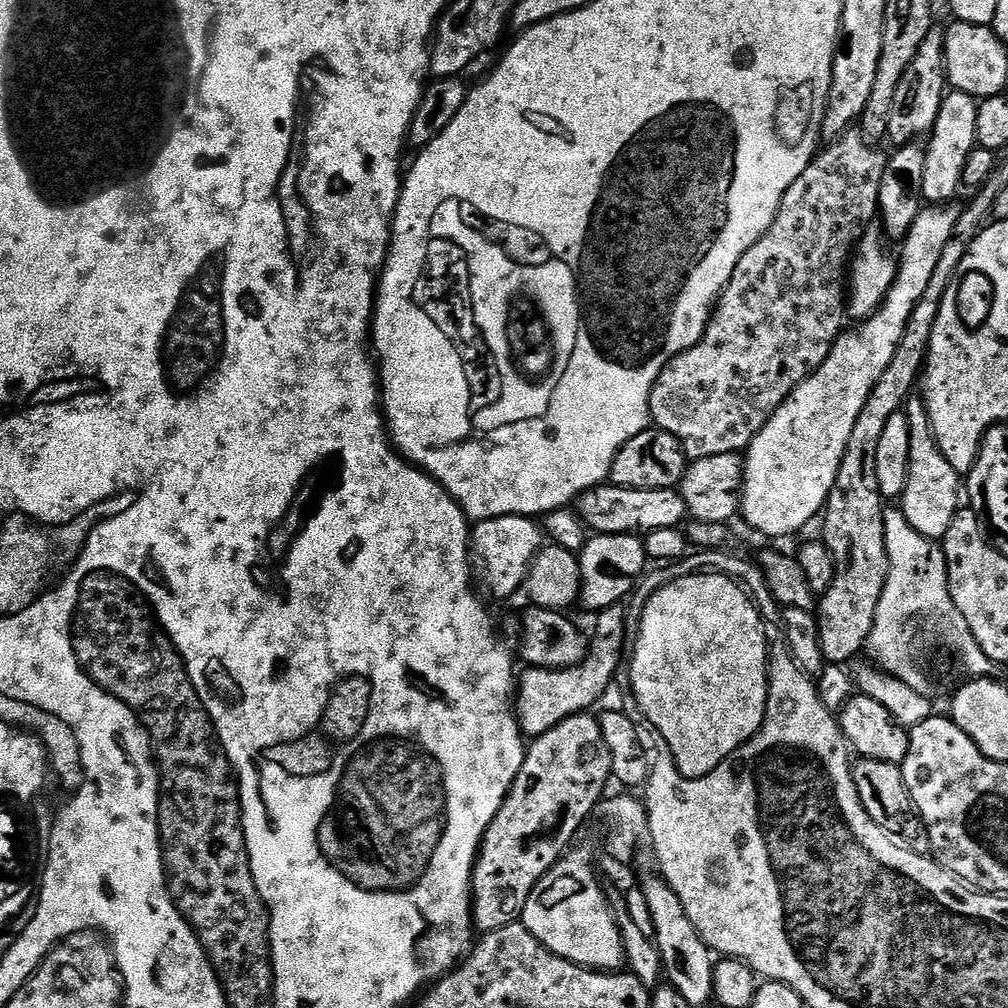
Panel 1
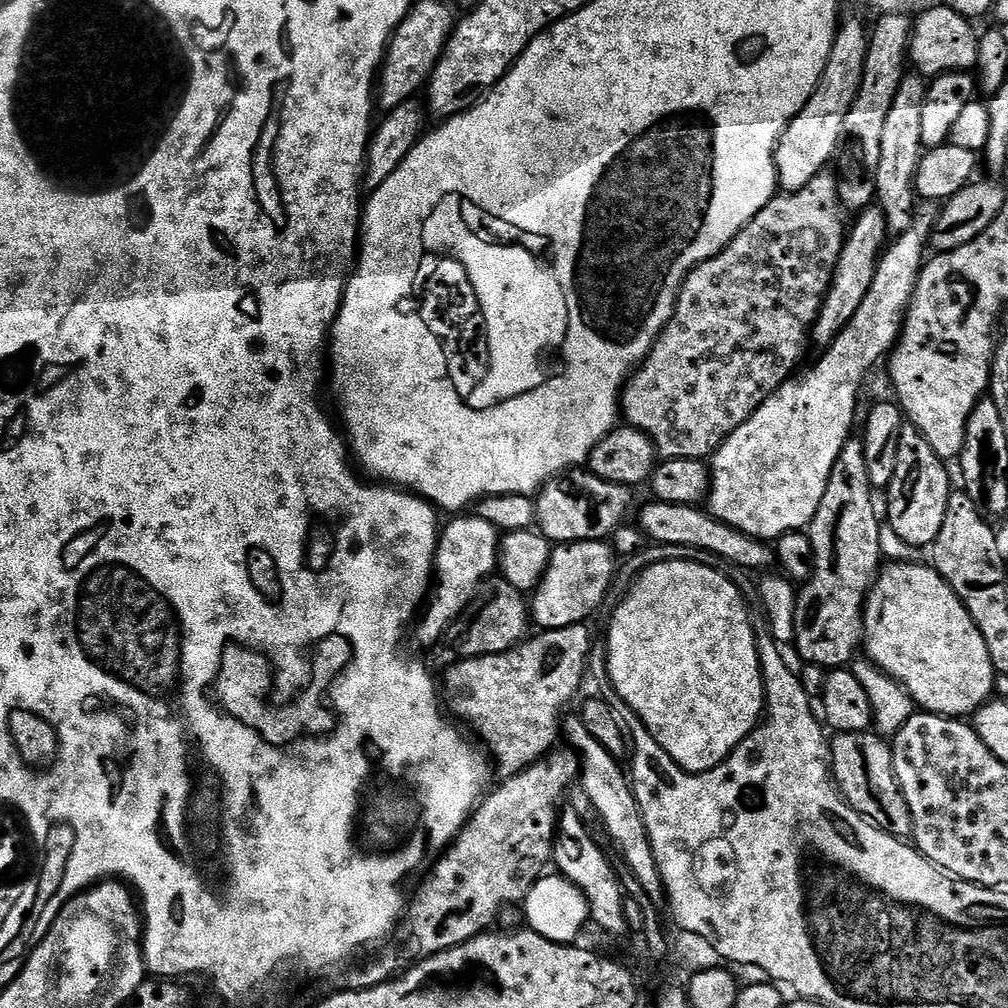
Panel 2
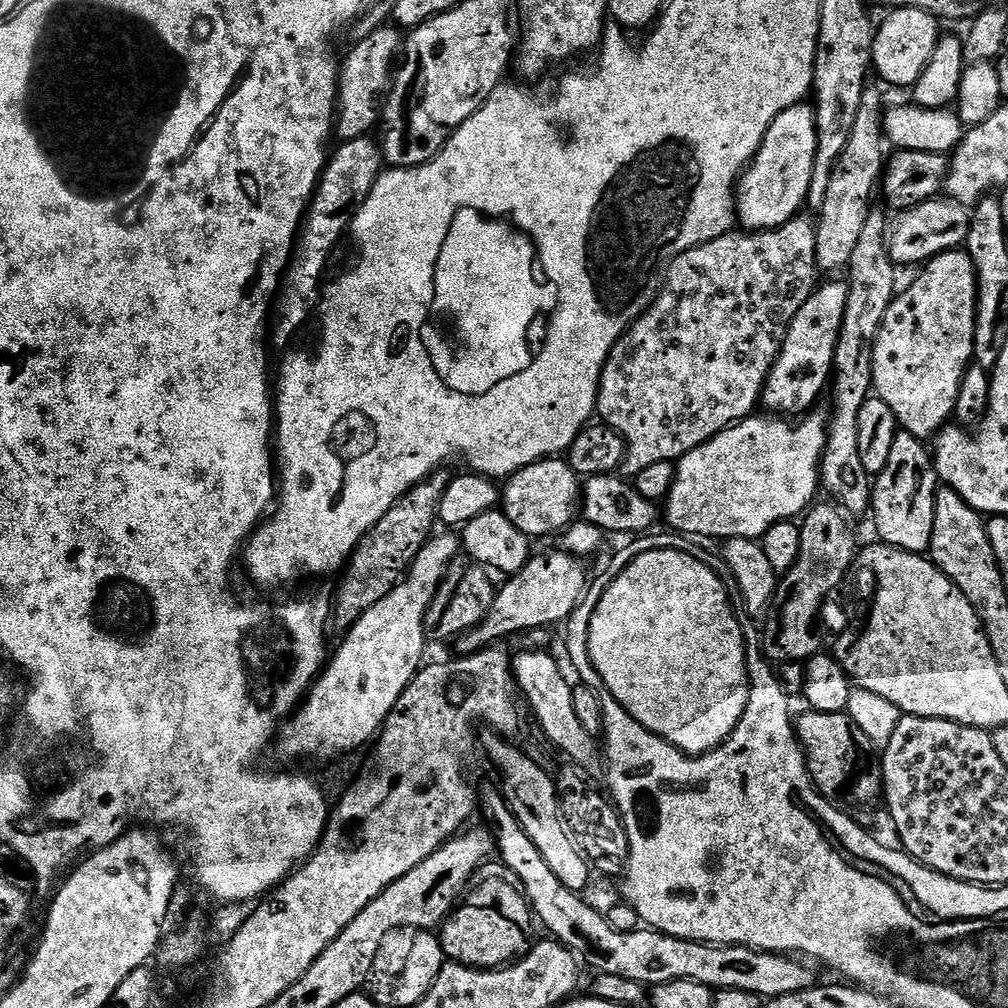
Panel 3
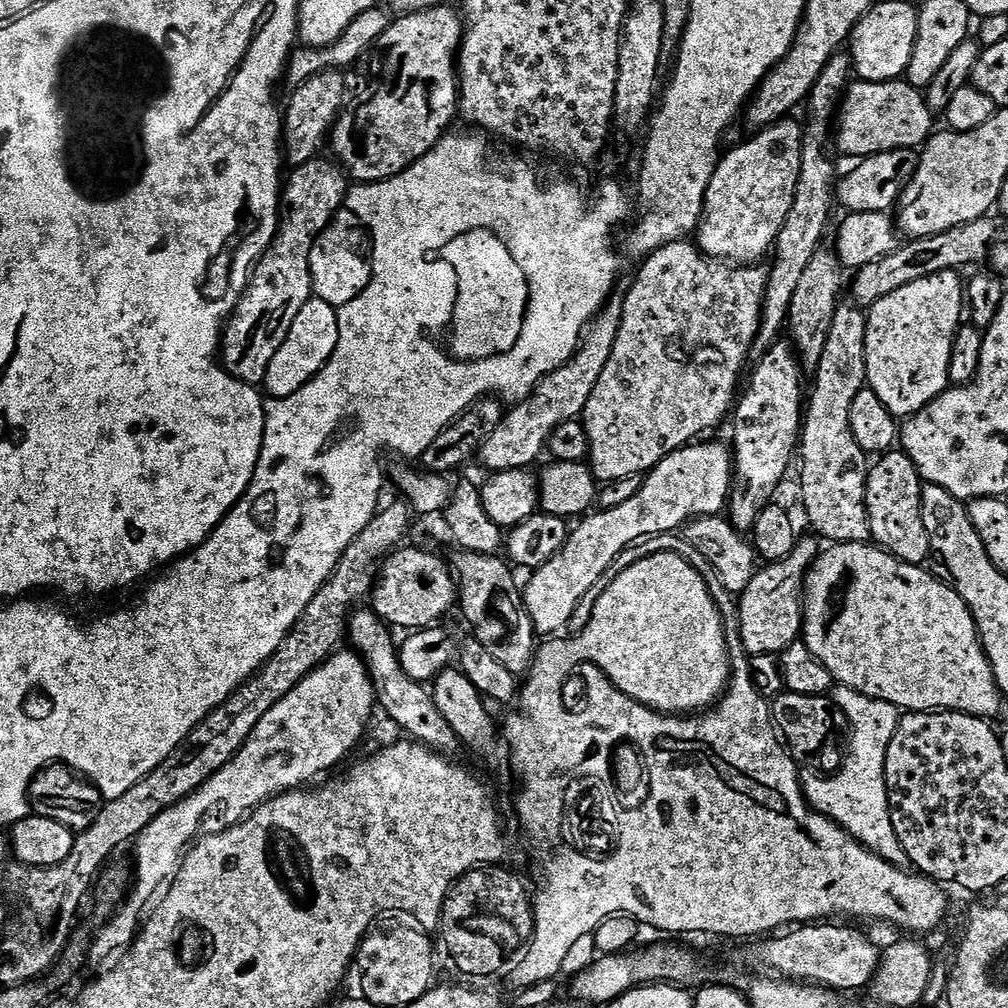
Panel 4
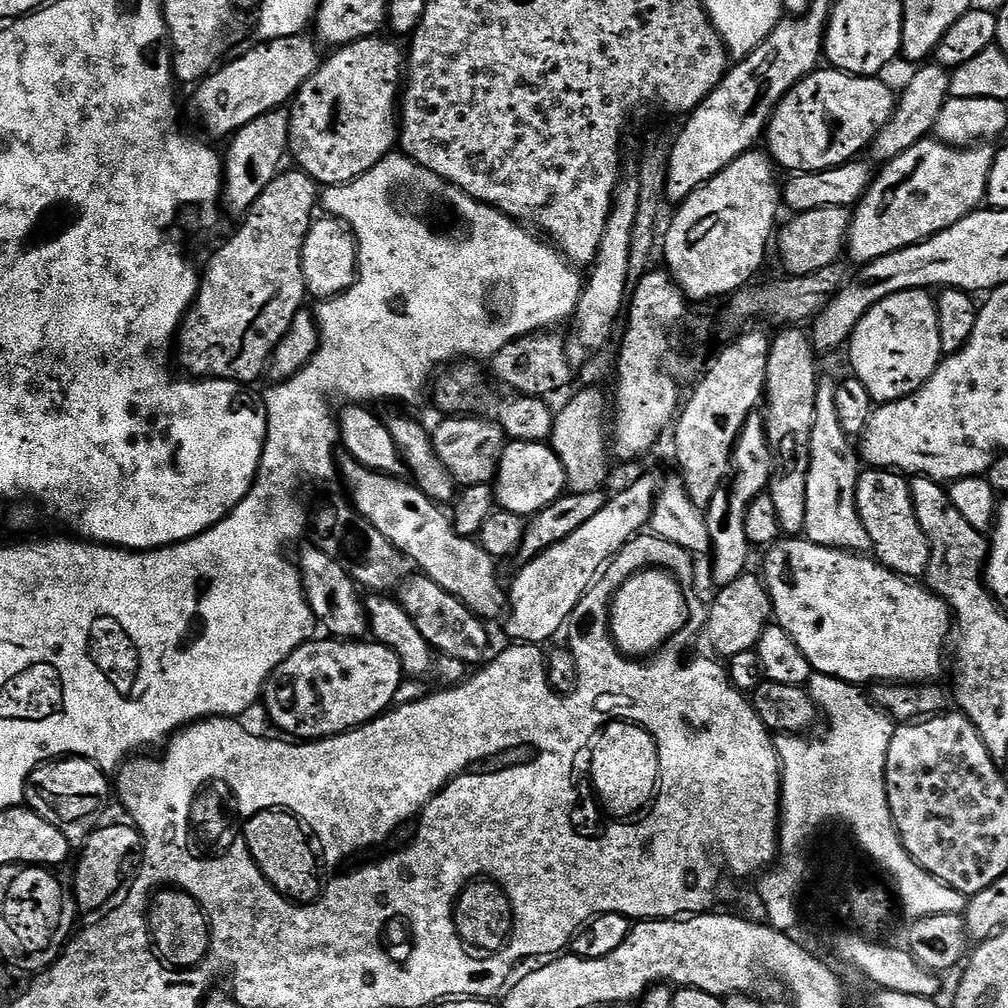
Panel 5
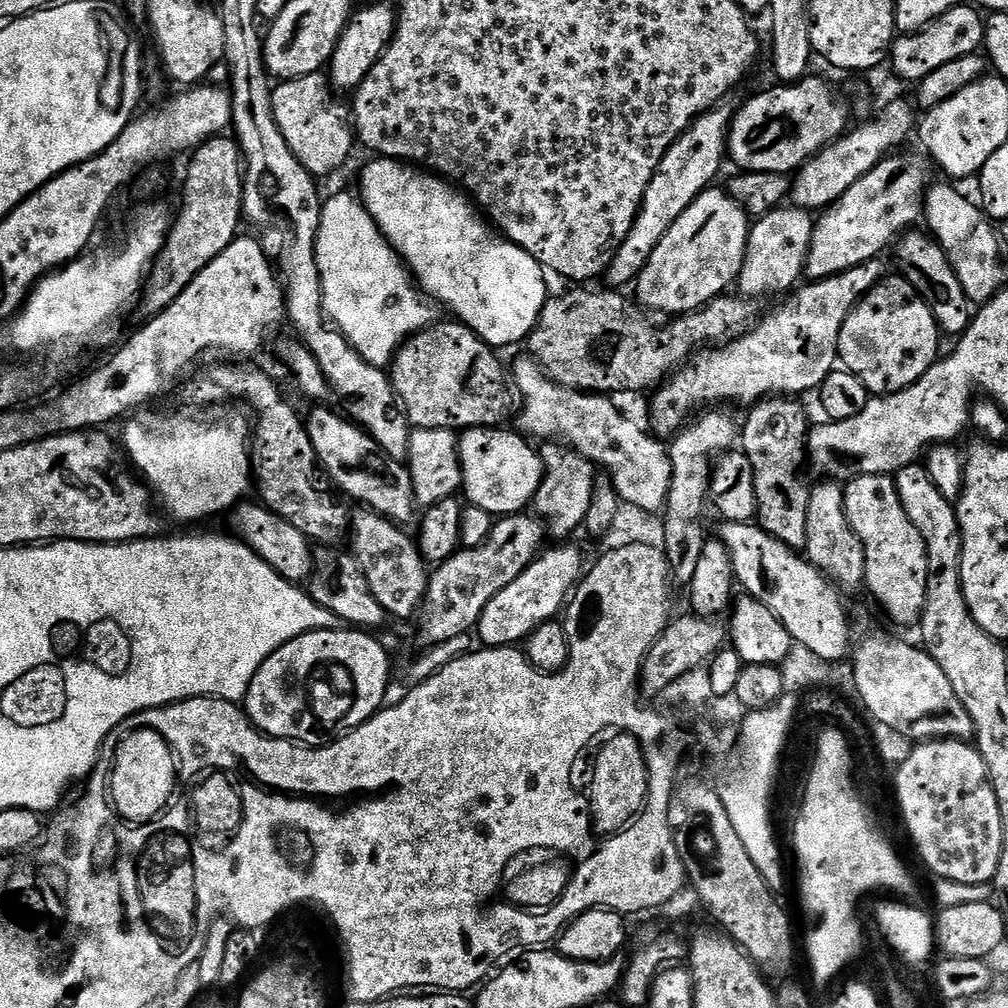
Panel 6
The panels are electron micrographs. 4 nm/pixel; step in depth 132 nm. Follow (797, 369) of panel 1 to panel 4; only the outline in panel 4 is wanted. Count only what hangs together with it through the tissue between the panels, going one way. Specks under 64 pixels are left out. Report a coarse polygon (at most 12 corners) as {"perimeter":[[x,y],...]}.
{"perimeter":[[648,253],[582,423],[597,481],[729,419],[768,268]]}

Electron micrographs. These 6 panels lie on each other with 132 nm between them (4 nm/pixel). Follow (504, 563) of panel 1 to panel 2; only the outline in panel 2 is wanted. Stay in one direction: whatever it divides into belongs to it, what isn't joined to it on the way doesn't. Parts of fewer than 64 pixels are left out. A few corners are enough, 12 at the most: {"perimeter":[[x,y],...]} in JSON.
{"perimeter":[[475,514],[443,525],[434,595],[415,625],[441,643],[498,568],[499,528]]}

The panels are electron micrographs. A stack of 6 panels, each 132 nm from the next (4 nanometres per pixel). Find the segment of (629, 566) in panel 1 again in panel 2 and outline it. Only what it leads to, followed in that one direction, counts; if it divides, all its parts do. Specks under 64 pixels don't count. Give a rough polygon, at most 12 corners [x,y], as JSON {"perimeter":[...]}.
{"perimeter":[[611,543],[552,549],[530,596],[537,629],[583,624],[613,587]]}

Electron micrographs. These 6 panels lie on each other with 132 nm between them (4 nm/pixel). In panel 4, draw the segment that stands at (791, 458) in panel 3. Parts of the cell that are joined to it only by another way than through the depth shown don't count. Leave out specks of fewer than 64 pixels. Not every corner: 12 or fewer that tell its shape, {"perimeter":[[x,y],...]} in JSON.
{"perimeter":[[693,442],[642,490],[585,515],[531,573],[541,637],[576,616],[624,548],[720,516],[734,457]]}

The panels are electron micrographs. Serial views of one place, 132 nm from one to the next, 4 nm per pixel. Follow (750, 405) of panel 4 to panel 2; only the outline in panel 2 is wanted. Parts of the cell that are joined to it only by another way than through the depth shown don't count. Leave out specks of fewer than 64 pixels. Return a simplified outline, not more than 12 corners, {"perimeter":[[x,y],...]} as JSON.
{"perimeter":[[869,206],[851,225],[810,340],[831,346],[874,282],[890,233]]}

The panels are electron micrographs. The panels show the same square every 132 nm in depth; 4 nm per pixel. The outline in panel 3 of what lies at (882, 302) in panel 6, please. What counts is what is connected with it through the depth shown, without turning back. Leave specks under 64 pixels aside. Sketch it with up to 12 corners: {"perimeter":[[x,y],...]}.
{"perimeter":[[967,251],[927,261],[892,299],[872,387],[928,442],[974,360]]}

